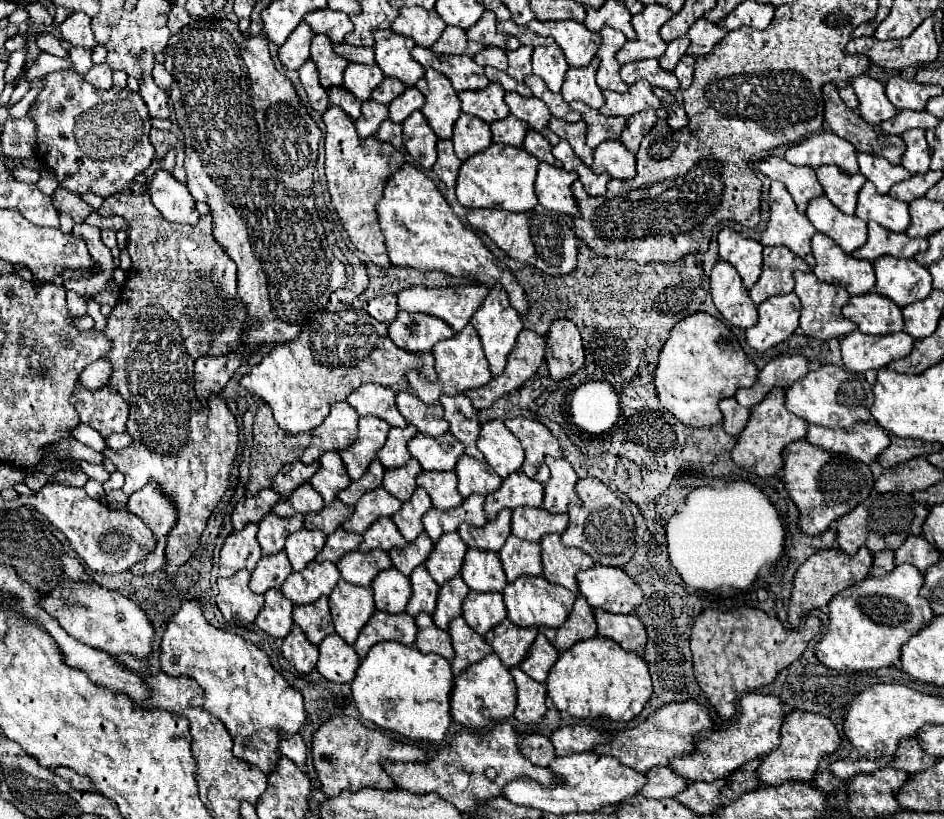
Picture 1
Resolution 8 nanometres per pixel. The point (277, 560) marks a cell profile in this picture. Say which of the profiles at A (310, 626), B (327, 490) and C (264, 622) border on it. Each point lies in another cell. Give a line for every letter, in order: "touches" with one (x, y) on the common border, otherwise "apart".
A: apart
B: apart
C: touches (270, 589)

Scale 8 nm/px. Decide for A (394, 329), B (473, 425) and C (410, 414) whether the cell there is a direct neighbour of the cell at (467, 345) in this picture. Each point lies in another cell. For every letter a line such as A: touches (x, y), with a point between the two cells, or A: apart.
A: touches (441, 340)
B: touches (449, 394)
C: touches (420, 398)

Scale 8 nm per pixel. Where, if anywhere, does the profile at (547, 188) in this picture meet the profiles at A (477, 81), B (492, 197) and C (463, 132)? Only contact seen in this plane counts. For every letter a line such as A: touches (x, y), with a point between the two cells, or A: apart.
A: apart
B: touches (534, 185)
C: apart

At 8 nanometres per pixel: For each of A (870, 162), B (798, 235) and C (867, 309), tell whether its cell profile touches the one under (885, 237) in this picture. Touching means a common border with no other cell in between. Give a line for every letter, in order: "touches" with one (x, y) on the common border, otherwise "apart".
A: apart
B: apart
C: apart

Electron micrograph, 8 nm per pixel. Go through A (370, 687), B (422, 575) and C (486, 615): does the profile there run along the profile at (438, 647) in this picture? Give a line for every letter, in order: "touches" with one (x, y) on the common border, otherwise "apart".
A: touches (431, 653)
B: touches (425, 613)
C: apart

